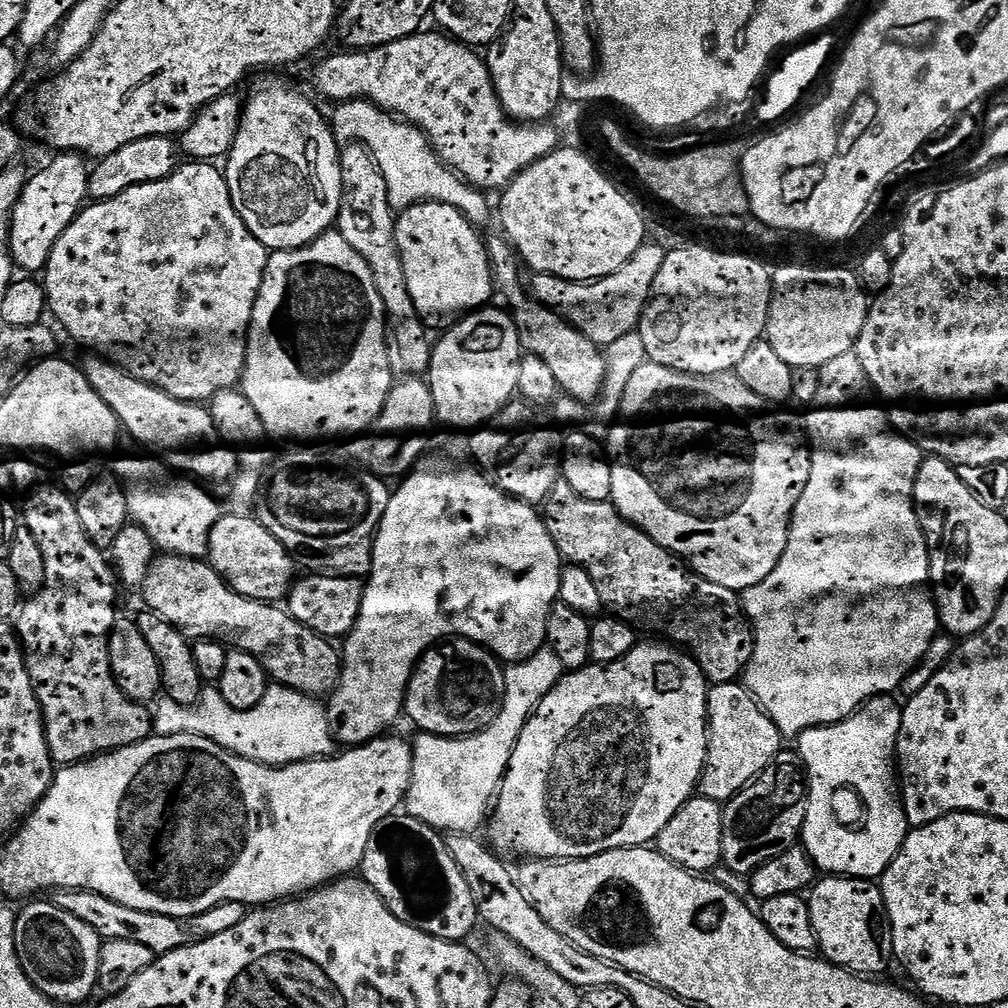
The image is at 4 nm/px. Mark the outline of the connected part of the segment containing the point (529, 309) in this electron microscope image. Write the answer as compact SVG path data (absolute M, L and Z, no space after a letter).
M497 234L492 237L489 235L486 243L488 261L492 263L494 288L499 295L500 292L504 295L505 302L503 303L512 311L511 318L520 335L521 349L527 355L542 358L542 362L550 365L554 378L558 378L561 393L581 402L595 401L602 390L608 369L605 349L595 344L590 338L586 338L586 334L579 332L573 324L568 323L557 312L553 312L545 304L541 304L539 300L529 295L525 285L524 288L520 285L521 265L518 263L518 254L503 235Z

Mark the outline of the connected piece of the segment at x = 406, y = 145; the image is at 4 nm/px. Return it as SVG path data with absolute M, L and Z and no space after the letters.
M346 100L335 105L330 112L332 132L337 141L359 142L374 154L382 174L386 178L388 197L393 209L403 210L433 200L439 204L449 204L459 210L474 226L493 223L494 208L488 205L483 191L469 184L462 176L457 176L439 154L432 150L427 136L407 120L399 119L390 112L383 111L371 100Z

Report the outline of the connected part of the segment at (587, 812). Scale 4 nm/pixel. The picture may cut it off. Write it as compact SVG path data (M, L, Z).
M637 643L636 648L630 650L630 654L626 654L626 658L622 658L613 664L589 666L580 669L579 672L568 672L564 679L556 684L556 688L550 690L550 694L546 694L546 698L543 702L536 707L534 715L526 722L526 726L522 730L522 734L514 746L514 754L508 763L508 773L505 774L504 780L500 784L499 793L494 800L494 811L491 813L490 823L486 828L486 833L488 832L489 836L487 836L487 839L490 841L491 847L495 849L497 853L505 854L504 852L513 852L514 855L520 856L519 858L531 858L534 860L585 860L586 858L597 856L603 852L609 852L610 850L648 846L660 835L660 831L666 826L666 822L670 822L670 818L674 818L674 814L678 814L678 810L682 810L684 803L692 799L700 783L700 775L704 773L704 765L708 762L708 690L710 685L707 678L704 676L703 670L691 656L685 654L683 651L677 650L675 647L669 646L667 643L656 643L660 644Z

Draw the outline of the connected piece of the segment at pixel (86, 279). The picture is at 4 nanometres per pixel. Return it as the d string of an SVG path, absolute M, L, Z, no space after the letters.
M184 162L166 178L158 182L146 182L138 186L130 186L130 190L122 190L109 200L97 200L89 203L80 215L72 221L64 231L62 238L54 242L54 250L48 259L48 265L42 270L44 293L48 296L48 312L56 315L56 320L76 340L89 344L104 359L112 361L134 378L147 384L154 384L166 394L179 400L193 402L211 401L214 394L227 388L236 388L244 375L244 363L248 353L248 331L252 321L254 302L258 298L258 290L262 286L264 271L268 265L269 249L242 222L242 218L234 210L234 202L230 198L228 177L220 172L212 162Z

